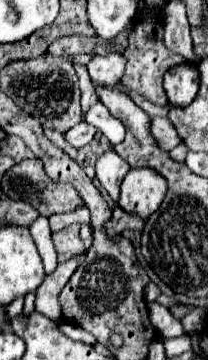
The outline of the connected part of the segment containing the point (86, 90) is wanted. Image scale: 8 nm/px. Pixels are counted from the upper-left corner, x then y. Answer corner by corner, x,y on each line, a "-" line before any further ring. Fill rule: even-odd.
75,65
77,67
77,77
79,77
79,83
81,83
81,105
83,105
83,111
87,113
99,99
97,99
97,93
95,93
95,87
91,83
91,77
87,73
87,67
85,65

